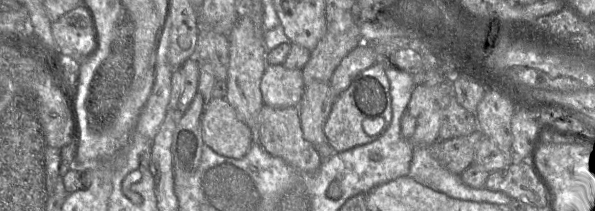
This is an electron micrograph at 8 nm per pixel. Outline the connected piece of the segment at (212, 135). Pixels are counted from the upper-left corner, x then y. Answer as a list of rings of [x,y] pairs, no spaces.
[[[212,98],[202,118],[204,144],[221,156],[243,158],[253,141],[249,126],[226,98]]]

